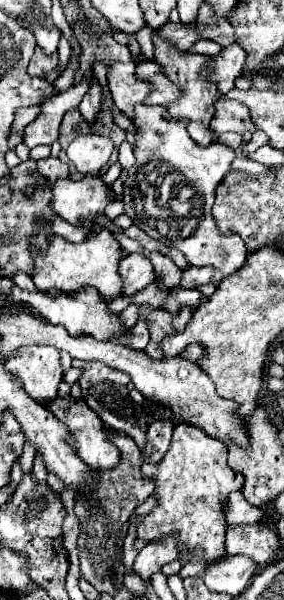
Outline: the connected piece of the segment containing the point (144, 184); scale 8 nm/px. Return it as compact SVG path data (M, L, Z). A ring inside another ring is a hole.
M135 105L133 107L133 125L137 129L135 137L135 165L127 171L127 181L123 183L123 201L125 201L125 213L133 219L133 225L137 225L141 231L157 239L159 243L179 249L189 265L211 265L215 269L215 275L211 283L221 283L223 277L232 274L237 267L241 267L246 261L248 251L244 241L237 234L221 234L216 227L212 215L212 207L215 202L215 189L219 181L229 173L231 161L235 157L235 151L231 147L213 143L205 149L201 149L193 139L189 137L185 125L181 119L173 119L167 113L167 107L163 105Z

